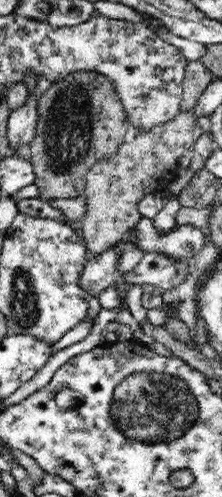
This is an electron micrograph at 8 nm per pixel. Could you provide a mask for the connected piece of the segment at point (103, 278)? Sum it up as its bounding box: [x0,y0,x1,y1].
[78,239,127,296]

